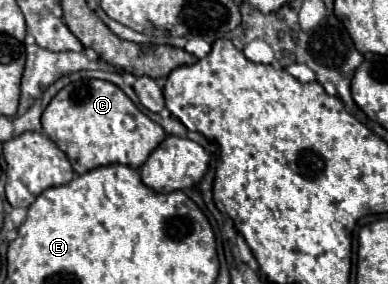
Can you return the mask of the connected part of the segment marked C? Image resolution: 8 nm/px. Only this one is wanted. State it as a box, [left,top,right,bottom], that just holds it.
[42,80,166,174]

